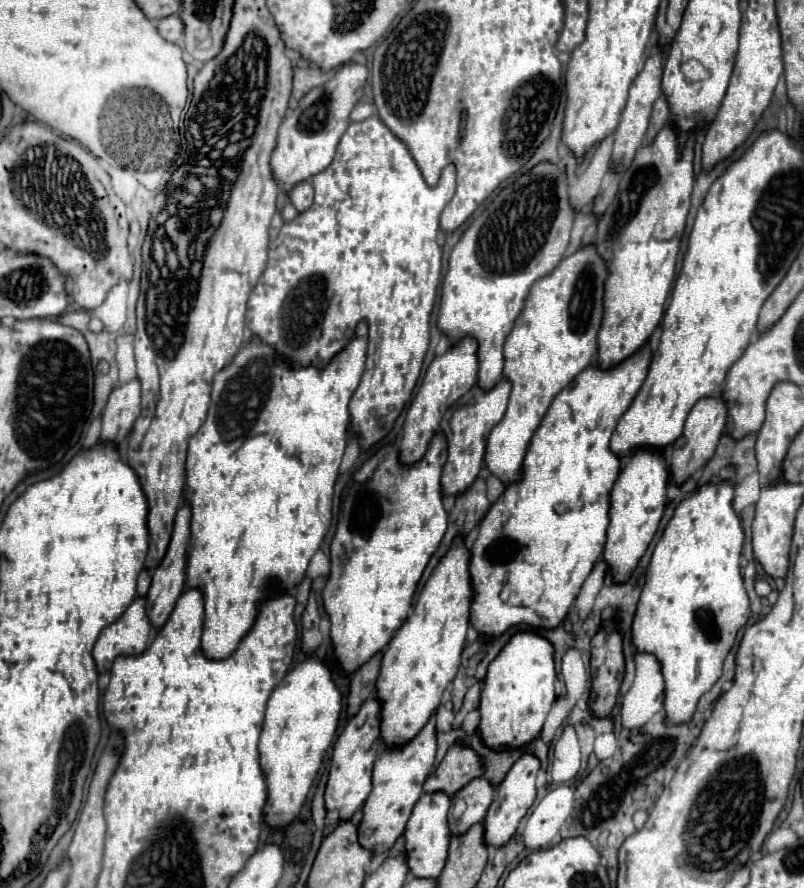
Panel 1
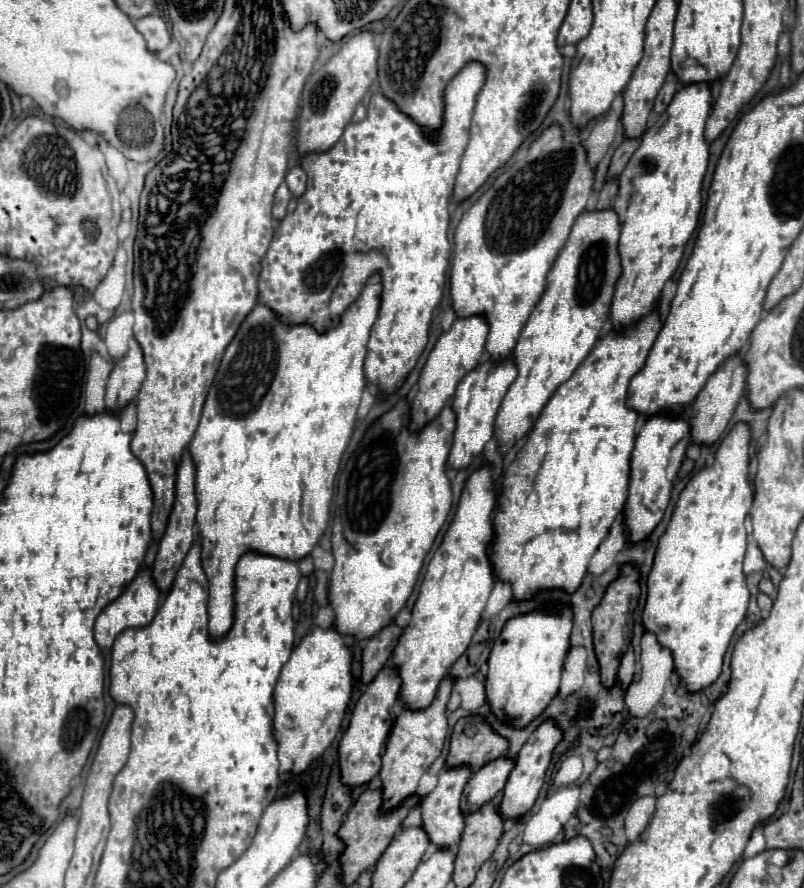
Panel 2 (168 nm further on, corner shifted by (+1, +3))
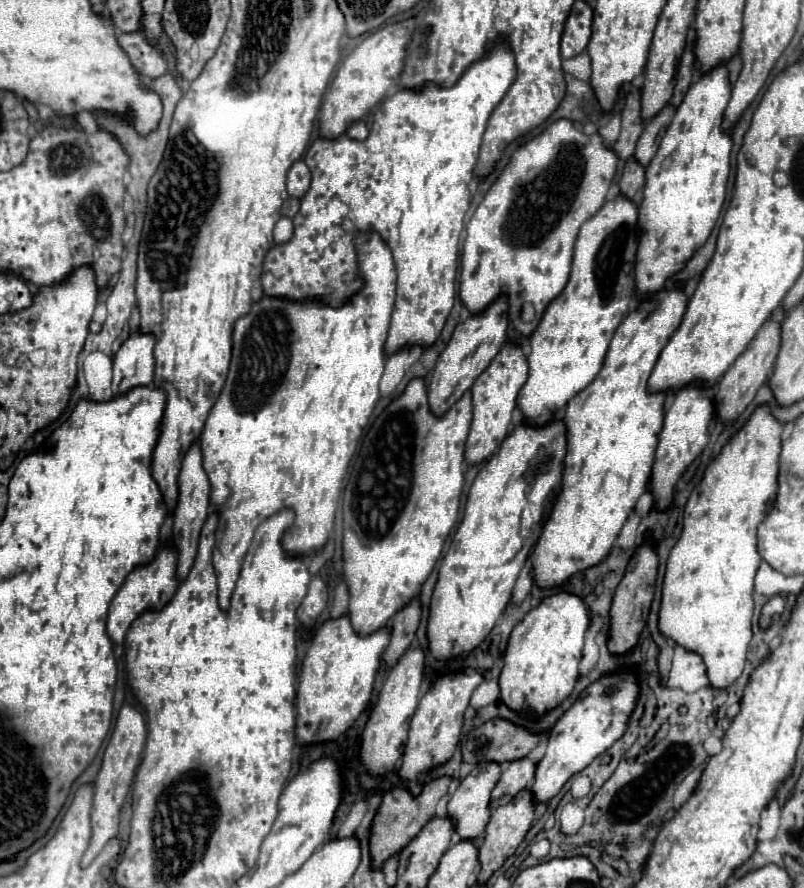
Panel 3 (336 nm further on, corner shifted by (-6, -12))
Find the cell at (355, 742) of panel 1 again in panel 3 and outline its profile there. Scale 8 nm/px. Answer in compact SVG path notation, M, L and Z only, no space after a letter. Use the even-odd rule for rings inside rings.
M409 649L399 663L391 669L389 677L383 683L383 689L379 693L379 701L375 703L369 721L363 729L361 735L361 763L371 775L385 775L395 769L395 763L401 759L403 753L403 743L407 739L407 729L409 721L417 709L417 691L421 689L423 683L423 669L425 669L425 655L419 649Z

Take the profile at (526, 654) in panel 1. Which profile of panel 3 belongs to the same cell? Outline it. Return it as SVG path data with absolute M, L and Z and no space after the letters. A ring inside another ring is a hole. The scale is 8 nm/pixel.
M557 593L531 609L525 619L511 631L505 649L503 669L499 675L501 701L515 713L527 711L539 717L559 707L571 695L577 683L577 665L587 629L587 605L575 595Z

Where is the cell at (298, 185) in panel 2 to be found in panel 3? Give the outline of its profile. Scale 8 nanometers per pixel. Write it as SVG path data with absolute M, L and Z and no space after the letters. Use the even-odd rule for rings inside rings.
M297 161L287 175L287 191L291 197L301 199L307 193L309 185L311 185L311 173L303 161Z

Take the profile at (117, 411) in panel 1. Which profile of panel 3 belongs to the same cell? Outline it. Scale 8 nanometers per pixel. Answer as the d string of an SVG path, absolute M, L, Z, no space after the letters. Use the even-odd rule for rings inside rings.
M131 335L113 357L113 397L121 397L135 387L149 387L153 383L153 335Z

